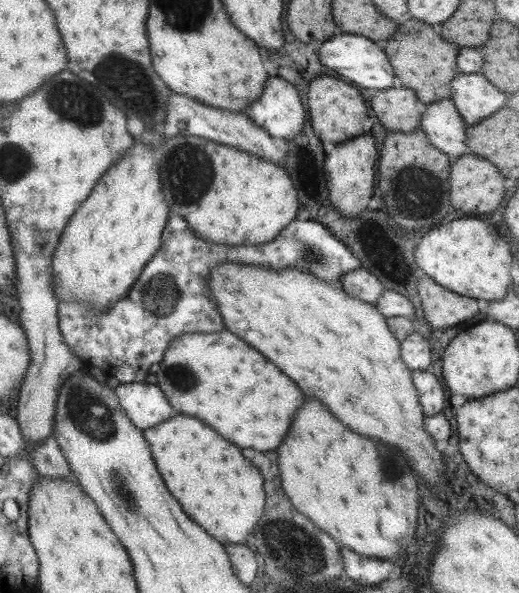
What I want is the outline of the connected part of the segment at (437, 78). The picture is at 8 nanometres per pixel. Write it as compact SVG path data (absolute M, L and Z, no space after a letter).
M411 18L398 25L395 35L387 41L385 45L385 55L389 63L393 65L393 71L397 79L401 81L403 88L414 91L415 97L421 103L433 103L437 99L450 97L451 80L457 76L455 67L455 57L457 57L457 47L441 39L439 35L433 33L433 29L419 20Z

